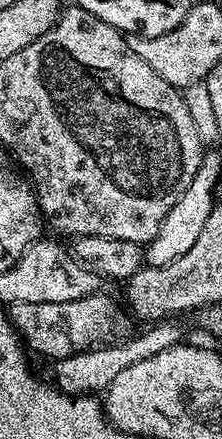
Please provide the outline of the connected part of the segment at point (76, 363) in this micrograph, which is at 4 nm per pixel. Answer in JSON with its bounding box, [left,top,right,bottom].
[51,320,181,396]

